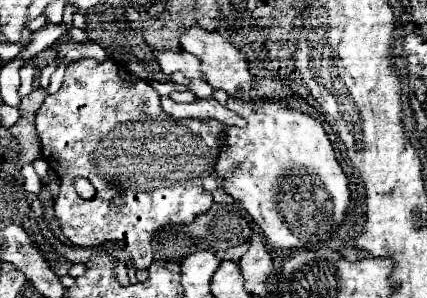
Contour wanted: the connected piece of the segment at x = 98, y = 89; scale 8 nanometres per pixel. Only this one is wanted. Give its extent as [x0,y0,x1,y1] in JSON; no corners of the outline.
[36,58,216,260]

